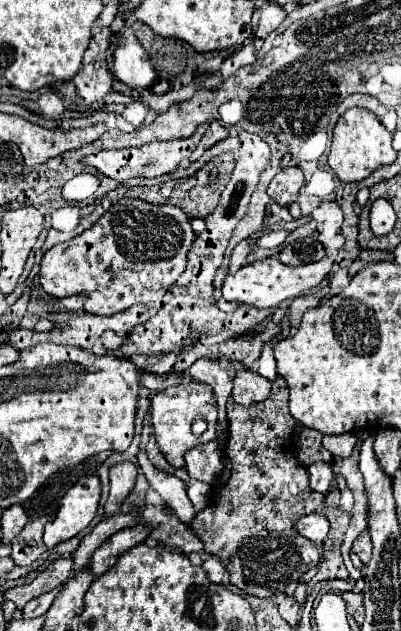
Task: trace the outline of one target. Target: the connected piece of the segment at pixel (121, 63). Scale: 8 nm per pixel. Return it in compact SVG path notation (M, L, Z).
M129 28L123 30L121 42L115 50L113 70L115 76L131 88L151 88L155 84L155 70L151 64L151 56L137 42L135 34L129 32Z

